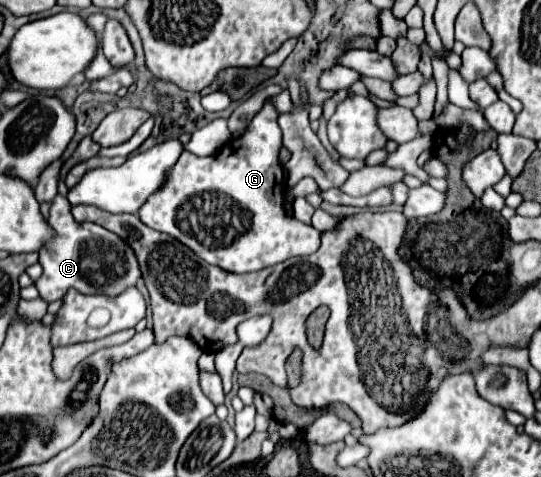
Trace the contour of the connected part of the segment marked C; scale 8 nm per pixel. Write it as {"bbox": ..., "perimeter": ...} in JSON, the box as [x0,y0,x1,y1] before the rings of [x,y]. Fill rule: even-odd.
{"bbox":[35,195,141,303],"perimeter":[[[57,195],[53,199],[49,223],[57,231],[57,237],[53,245],[41,249],[39,263],[43,265],[43,275],[35,281],[35,287],[45,301],[51,303],[63,299],[69,289],[77,289],[83,295],[115,297],[129,287],[135,287],[141,279],[141,267],[135,251],[121,237],[111,231],[105,231],[97,223],[77,223],[65,197]]]}

